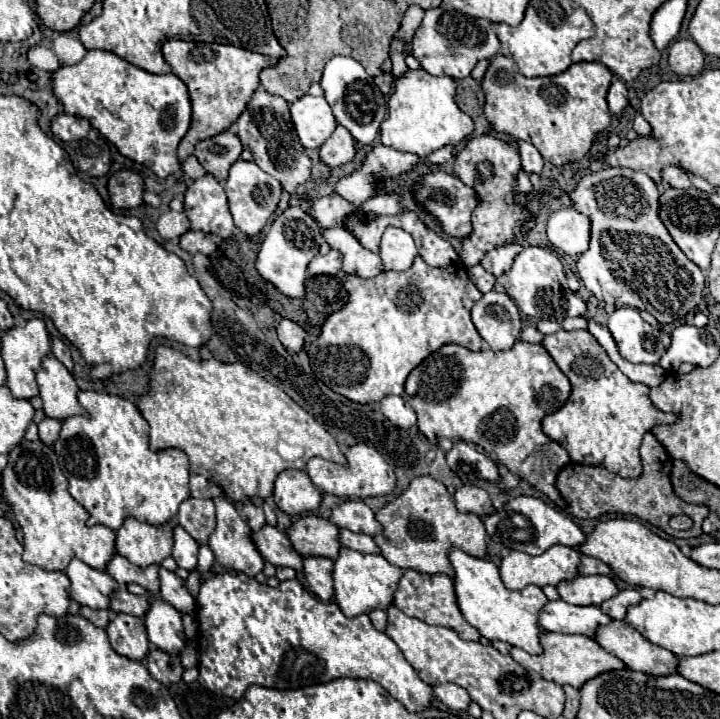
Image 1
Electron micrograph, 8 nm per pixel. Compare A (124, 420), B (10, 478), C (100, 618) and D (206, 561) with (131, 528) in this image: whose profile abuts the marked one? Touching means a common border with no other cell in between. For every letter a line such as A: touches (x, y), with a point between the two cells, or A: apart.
A: touches (144, 522)
B: touches (115, 542)
C: apart
D: apart

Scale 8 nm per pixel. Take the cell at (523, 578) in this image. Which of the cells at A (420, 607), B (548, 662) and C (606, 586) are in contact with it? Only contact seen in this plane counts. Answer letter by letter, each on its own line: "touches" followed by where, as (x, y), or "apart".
A: apart
B: apart
C: touches (567, 579)

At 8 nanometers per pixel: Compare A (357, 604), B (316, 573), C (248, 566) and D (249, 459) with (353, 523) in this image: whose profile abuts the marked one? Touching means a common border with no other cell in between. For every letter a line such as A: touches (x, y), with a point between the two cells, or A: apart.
A: apart
B: apart
C: apart
D: apart

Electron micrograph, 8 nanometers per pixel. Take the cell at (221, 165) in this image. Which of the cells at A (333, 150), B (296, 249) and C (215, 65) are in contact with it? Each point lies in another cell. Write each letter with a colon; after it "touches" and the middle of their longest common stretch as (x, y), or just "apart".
A: apart
B: apart
C: touches (209, 137)

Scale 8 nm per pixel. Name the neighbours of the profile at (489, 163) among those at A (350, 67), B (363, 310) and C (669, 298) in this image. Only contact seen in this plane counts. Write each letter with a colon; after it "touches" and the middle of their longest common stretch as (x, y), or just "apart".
A: apart
B: touches (462, 264)
C: touches (518, 202)

